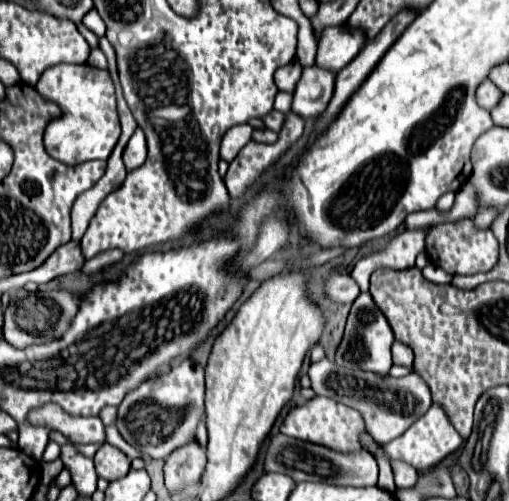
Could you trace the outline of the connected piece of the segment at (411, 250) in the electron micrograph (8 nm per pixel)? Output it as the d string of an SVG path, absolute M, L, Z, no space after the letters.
M425 228L419 230L405 230L399 236L395 236L383 250L369 254L367 258L361 258L351 276L359 284L359 288L365 292L369 288L369 276L377 268L393 268L403 270L415 266L415 256L425 250Z

